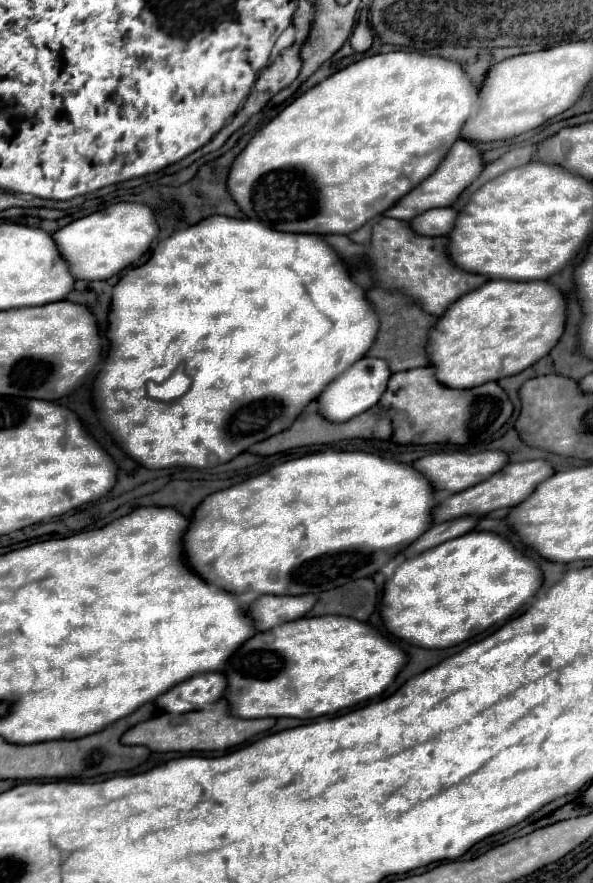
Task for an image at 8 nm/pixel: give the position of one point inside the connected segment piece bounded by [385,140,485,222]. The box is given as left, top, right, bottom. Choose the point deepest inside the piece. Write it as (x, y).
(463, 164)

